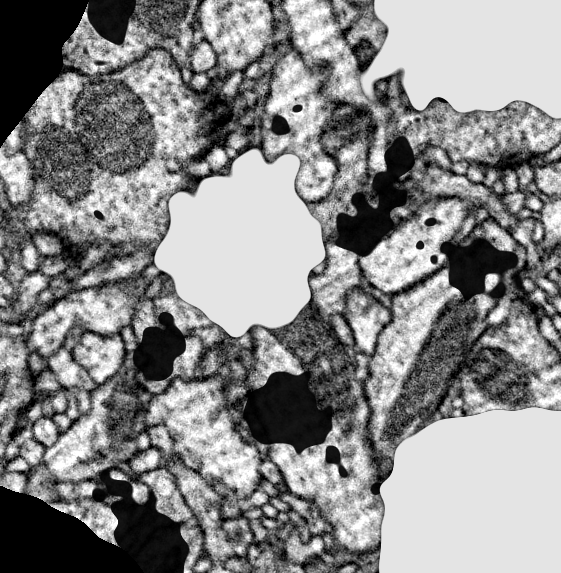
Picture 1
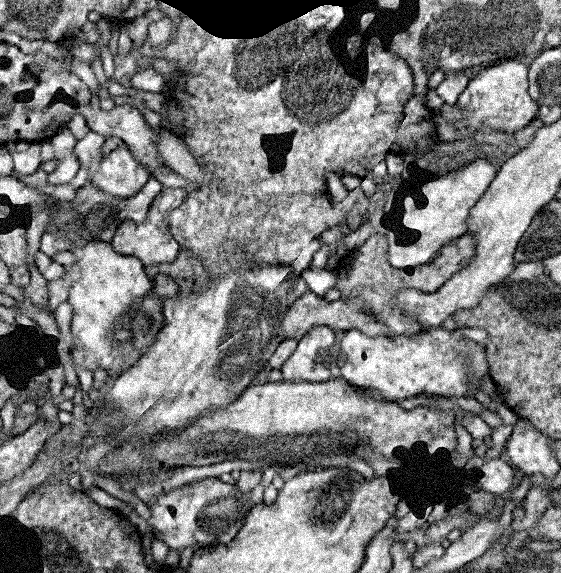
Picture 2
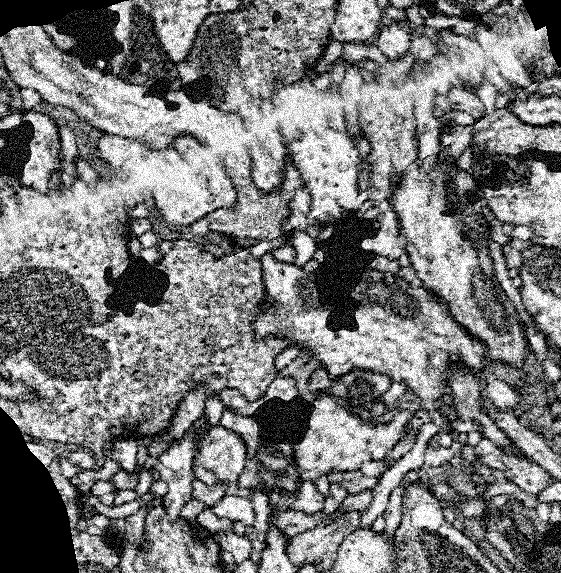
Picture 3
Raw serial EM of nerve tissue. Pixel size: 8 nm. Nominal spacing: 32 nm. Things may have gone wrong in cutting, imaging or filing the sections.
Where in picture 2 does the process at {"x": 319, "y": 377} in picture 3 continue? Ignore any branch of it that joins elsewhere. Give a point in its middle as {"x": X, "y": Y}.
{"x": 165, "y": 288}

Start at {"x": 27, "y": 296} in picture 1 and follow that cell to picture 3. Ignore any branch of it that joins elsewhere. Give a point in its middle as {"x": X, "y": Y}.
{"x": 124, "y": 451}

